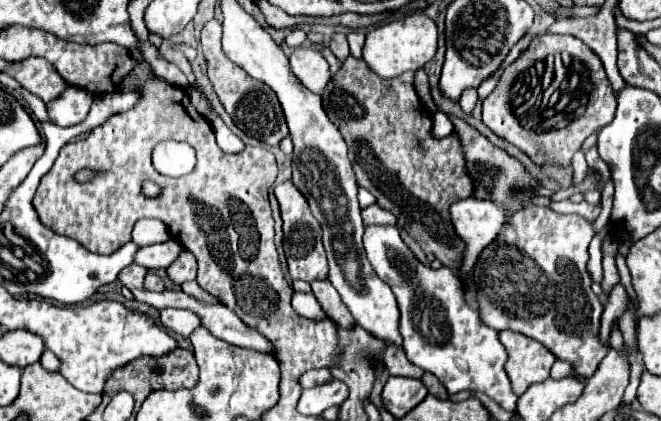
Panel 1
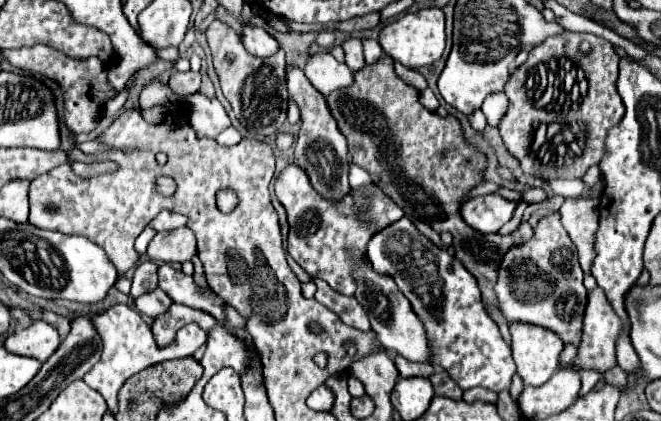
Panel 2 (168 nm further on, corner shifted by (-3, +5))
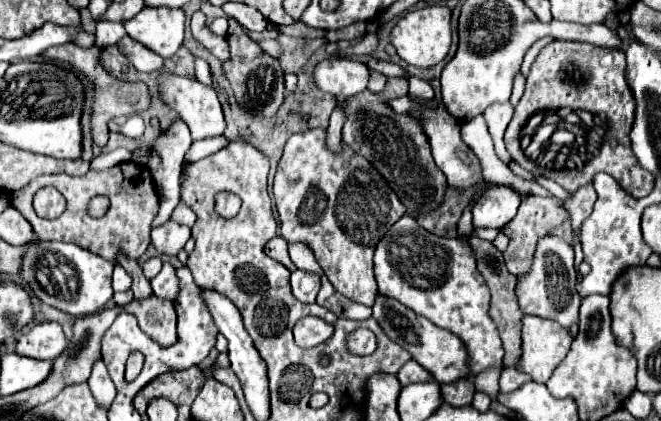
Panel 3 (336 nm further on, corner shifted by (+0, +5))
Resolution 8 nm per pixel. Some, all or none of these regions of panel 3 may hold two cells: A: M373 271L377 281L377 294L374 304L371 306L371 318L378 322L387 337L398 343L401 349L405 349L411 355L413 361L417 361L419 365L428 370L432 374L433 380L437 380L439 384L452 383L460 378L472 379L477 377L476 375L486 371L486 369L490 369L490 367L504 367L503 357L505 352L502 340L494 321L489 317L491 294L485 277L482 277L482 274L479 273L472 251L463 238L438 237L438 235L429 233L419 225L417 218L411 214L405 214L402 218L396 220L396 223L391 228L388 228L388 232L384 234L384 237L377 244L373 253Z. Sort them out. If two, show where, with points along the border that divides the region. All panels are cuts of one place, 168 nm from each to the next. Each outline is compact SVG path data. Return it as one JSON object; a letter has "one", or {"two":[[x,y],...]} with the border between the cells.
{"A":{"two":[[377,292],[394,297],[417,314],[455,334],[466,351],[467,377]]}}

